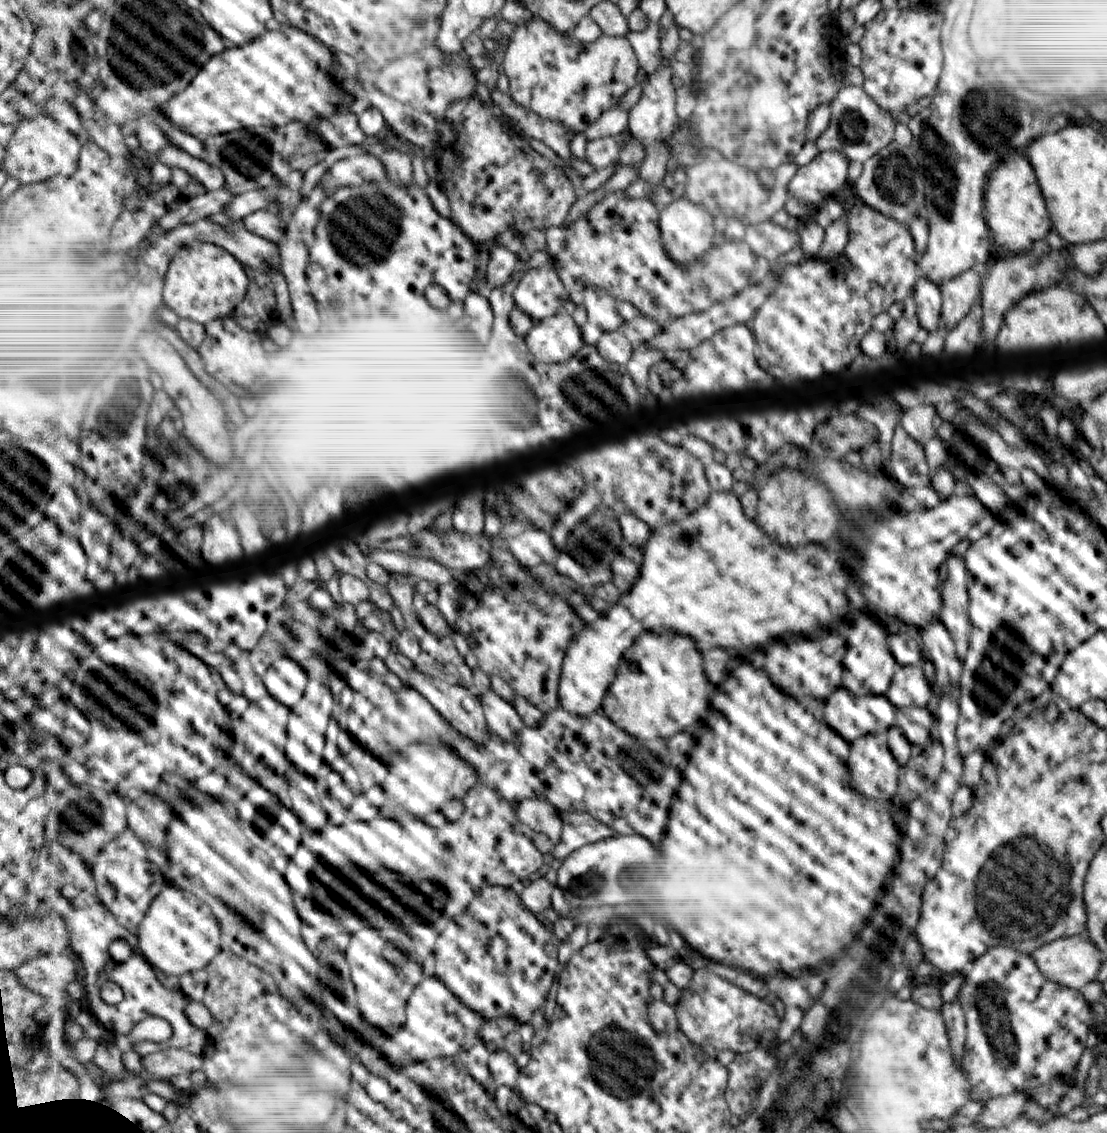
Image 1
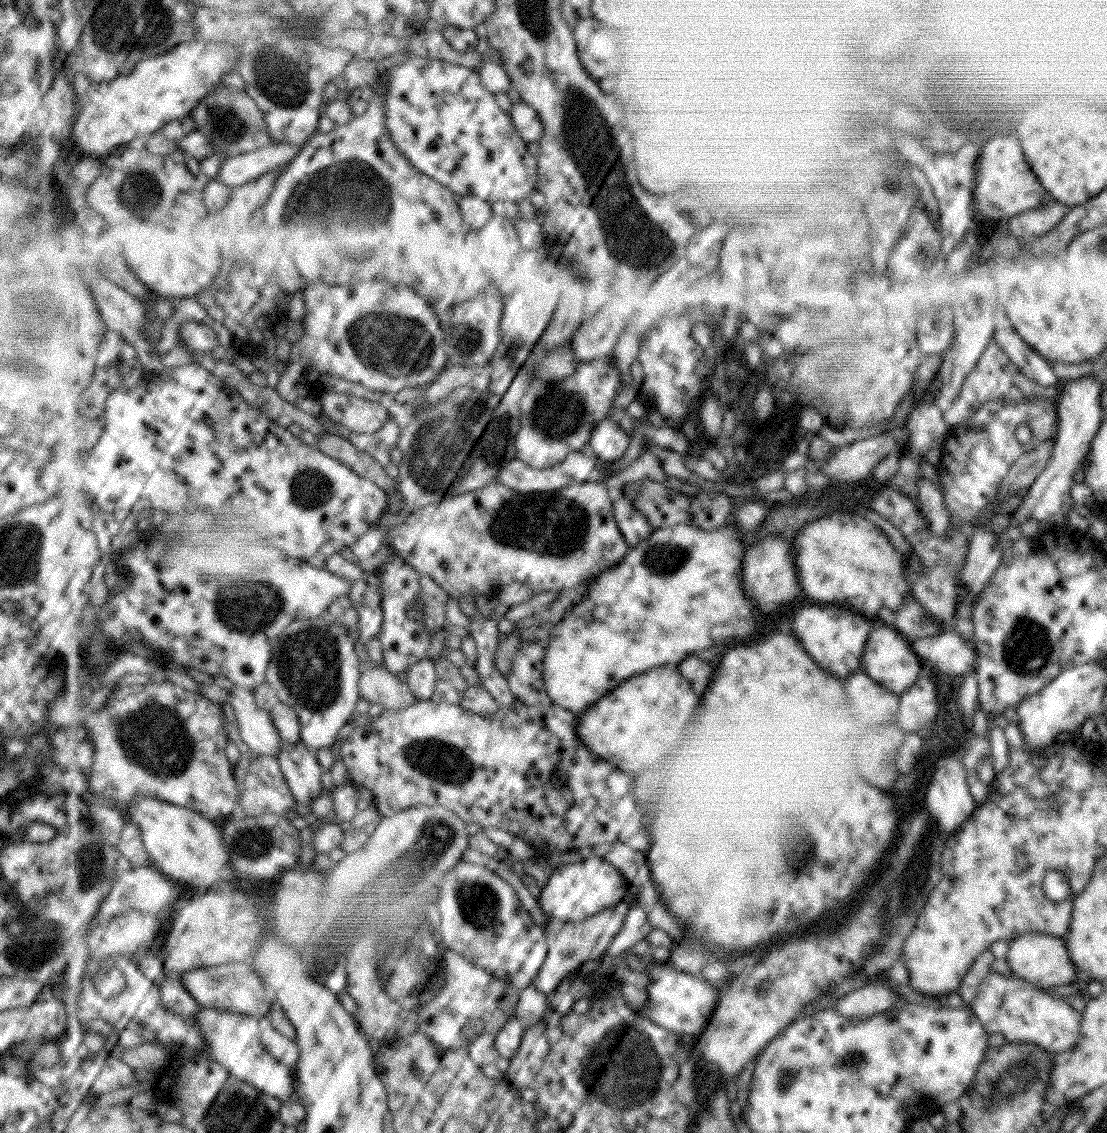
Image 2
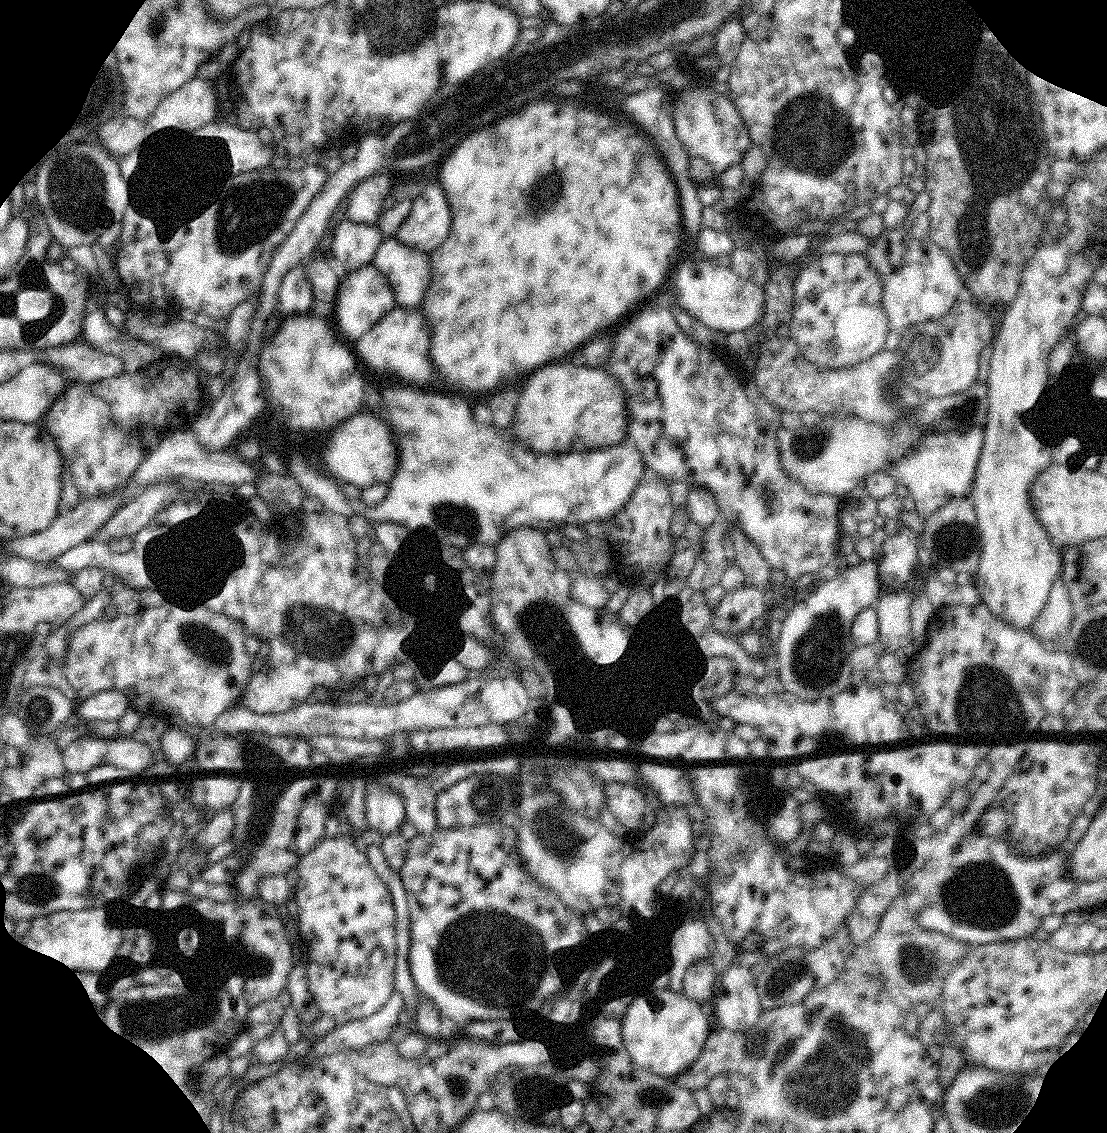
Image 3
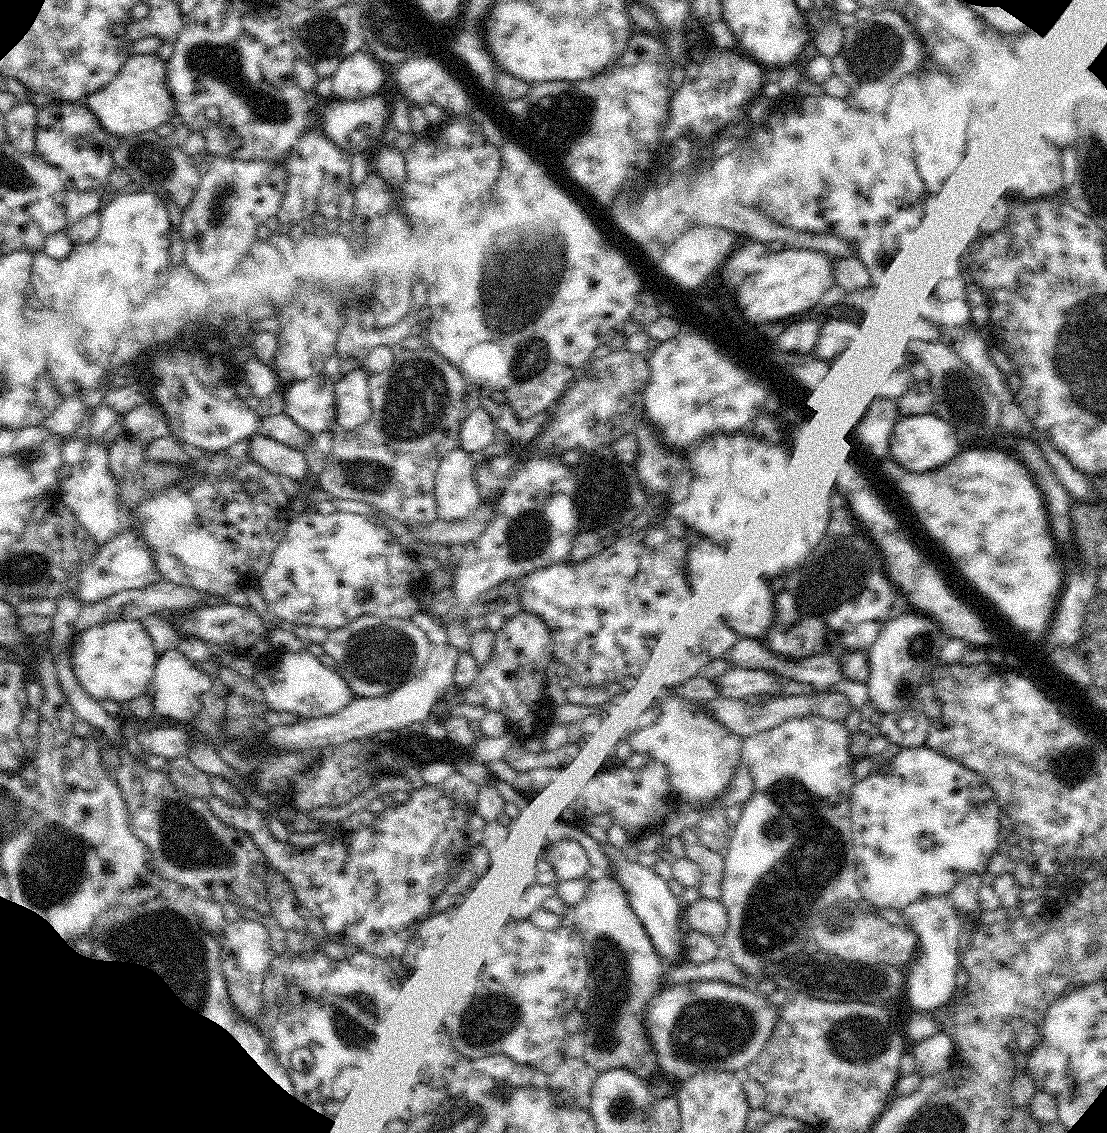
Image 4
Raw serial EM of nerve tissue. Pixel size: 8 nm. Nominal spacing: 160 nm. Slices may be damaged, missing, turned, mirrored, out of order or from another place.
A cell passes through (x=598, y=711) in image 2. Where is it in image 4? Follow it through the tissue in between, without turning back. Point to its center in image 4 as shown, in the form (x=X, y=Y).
(x=743, y=493)

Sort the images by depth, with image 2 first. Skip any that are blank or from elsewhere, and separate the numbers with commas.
2, 3, 1, 4

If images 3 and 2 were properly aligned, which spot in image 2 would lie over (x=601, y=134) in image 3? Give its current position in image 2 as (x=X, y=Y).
(x=797, y=941)

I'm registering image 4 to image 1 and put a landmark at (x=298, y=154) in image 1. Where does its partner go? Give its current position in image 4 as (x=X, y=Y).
(x=50, y=526)

